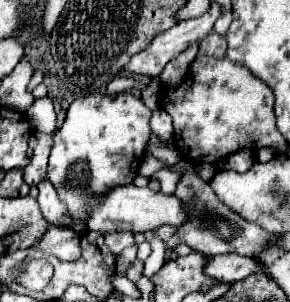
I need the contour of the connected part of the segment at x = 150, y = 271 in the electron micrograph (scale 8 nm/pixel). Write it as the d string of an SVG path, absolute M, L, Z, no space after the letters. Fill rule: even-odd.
M154 239L154 241L150 241L150 245L152 245L152 255L146 259L146 263L144 263L144 275L146 277L152 277L156 271L160 271L160 267L166 263L164 261L164 251L166 251L166 247L164 247L164 243L162 241L158 241L158 239Z

